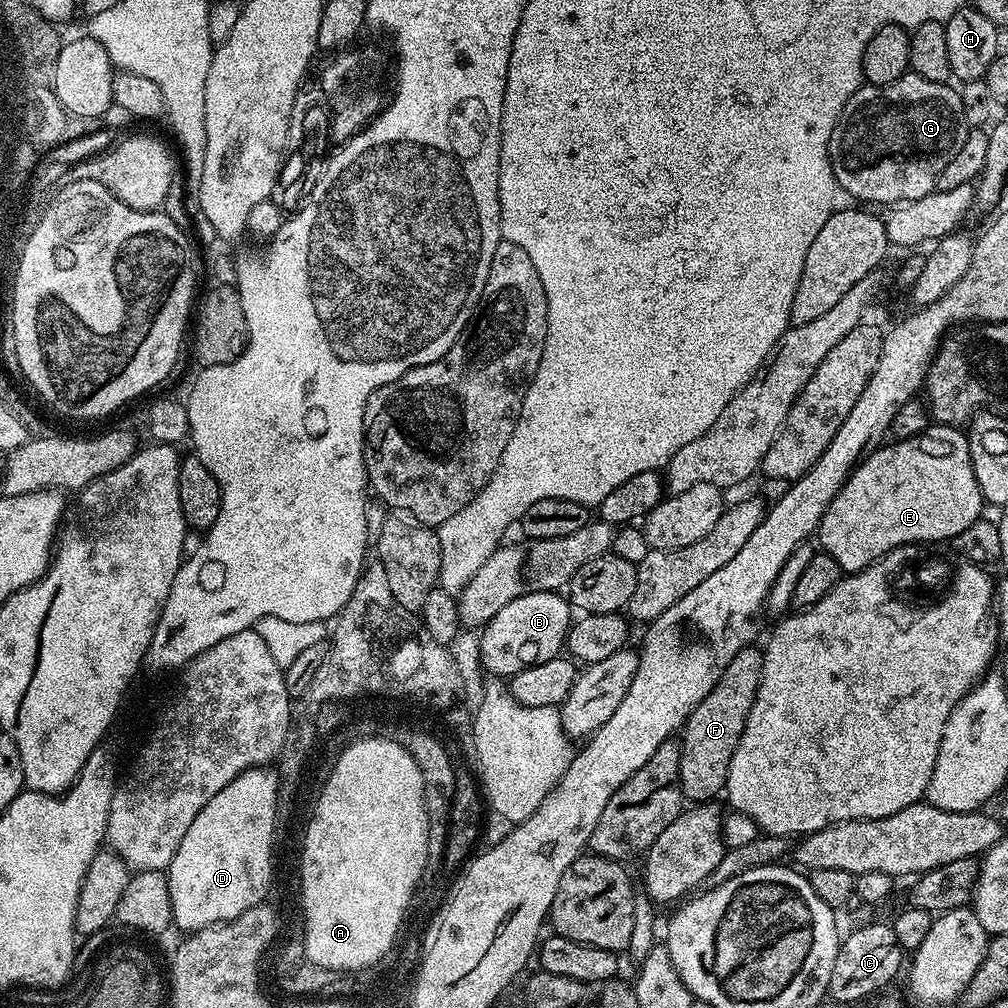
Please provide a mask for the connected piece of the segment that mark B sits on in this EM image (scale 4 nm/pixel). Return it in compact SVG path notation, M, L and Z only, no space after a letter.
M559 591L521 594L514 602L506 602L479 633L480 660L485 670L496 678L511 678L530 666L550 662L561 655L568 639L568 625L573 619L573 609Z

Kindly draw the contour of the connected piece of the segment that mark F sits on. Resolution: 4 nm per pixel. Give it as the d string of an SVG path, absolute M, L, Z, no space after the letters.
M749 646L738 650L730 666L722 670L722 678L718 678L714 690L710 690L710 694L706 694L706 698L702 698L702 702L688 716L688 722L682 729L684 740L682 739L680 750L680 788L684 791L685 801L712 802L717 799L715 796L719 792L721 795L725 791L724 783L730 770L730 758L734 758L734 750L742 738L744 723L756 701L763 665L764 654L759 647Z

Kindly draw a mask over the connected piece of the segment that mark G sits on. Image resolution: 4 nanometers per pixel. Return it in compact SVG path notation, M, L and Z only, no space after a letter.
M911 70L886 86L869 83L861 86L850 102L846 102L842 114L836 119L834 134L830 134L828 153L837 189L841 193L849 192L856 199L853 201L868 206L896 206L935 192L938 174L942 174L950 158L962 150L962 142L966 142L970 131L962 114L960 93L952 87L951 83L930 82L930 78L922 78Z

